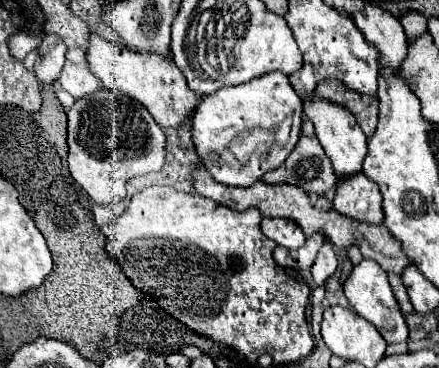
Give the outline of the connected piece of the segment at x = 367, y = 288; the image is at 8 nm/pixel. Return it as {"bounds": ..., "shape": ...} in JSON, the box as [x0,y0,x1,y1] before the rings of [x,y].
{"bounds":[343,261,409,343],"shape":[[[361,261],[359,265],[353,267],[351,275],[347,277],[347,281],[343,283],[343,291],[345,297],[349,299],[351,307],[369,323],[373,323],[377,327],[377,331],[383,335],[383,339],[387,343],[401,343],[407,341],[409,337],[409,329],[405,323],[405,317],[393,297],[391,285],[387,281],[387,273],[383,273],[383,269],[379,269],[379,265],[375,261]]]}

